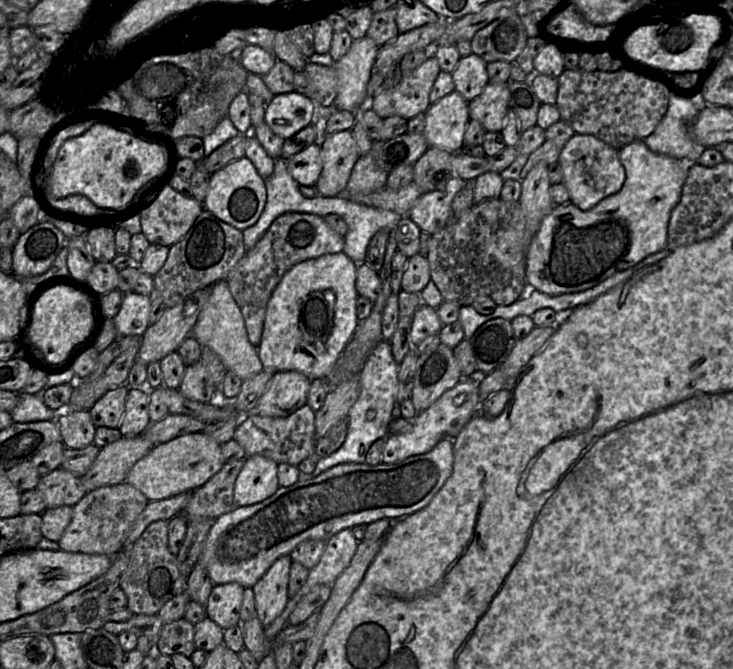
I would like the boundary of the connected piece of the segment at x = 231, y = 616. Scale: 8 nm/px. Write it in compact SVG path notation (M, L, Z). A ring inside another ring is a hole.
M237 582L214 584L205 606L206 616L224 630L241 625L244 589Z

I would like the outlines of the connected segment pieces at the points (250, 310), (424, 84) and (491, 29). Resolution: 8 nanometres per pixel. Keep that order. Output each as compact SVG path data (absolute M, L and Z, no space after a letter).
M286 212L272 222L256 245L246 251L226 279L243 314L248 338L252 345L257 348L260 344L267 304L283 275L302 261L341 252L343 247L344 236L332 230L321 216Z
M430 55L412 72L402 74L397 86L387 90L379 88L367 106L382 119L400 116L409 120L425 113L431 105L430 91L440 71L436 57Z
M519 15L498 18L479 30L471 40L471 50L487 64L515 63L528 41Z

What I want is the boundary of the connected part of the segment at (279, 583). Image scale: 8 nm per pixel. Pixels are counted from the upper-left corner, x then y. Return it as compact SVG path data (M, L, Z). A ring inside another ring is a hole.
M289 555L281 556L252 587L256 616L264 627L269 626L287 606L291 564Z

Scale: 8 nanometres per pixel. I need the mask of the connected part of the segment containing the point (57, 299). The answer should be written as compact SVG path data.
M56 285L44 292L35 302L27 334L29 351L44 364L58 364L67 357L74 344L87 337L92 326L92 306L88 297L71 286Z

